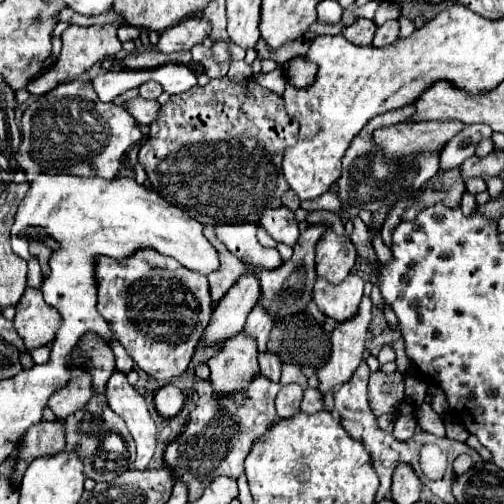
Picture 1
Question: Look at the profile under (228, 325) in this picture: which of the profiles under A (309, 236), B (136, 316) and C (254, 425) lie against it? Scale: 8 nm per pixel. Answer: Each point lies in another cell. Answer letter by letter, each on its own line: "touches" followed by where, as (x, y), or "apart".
A: touches (259, 285)
B: touches (207, 324)
C: apart

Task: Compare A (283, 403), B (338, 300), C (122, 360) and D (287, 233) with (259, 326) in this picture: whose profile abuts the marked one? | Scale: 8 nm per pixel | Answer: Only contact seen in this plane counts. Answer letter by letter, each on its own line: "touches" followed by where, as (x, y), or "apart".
A: apart
B: apart
C: apart
D: apart

